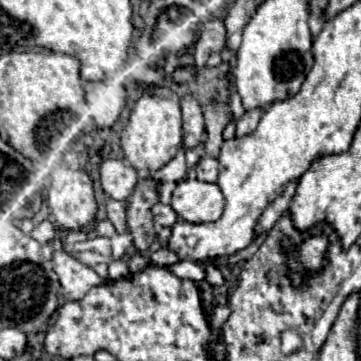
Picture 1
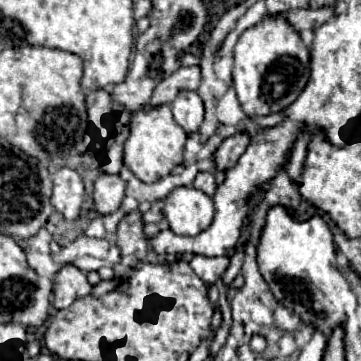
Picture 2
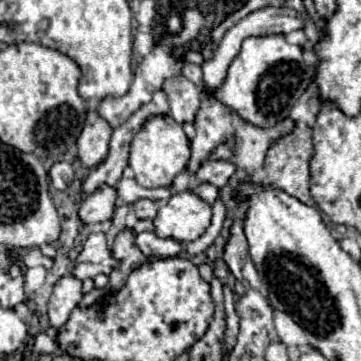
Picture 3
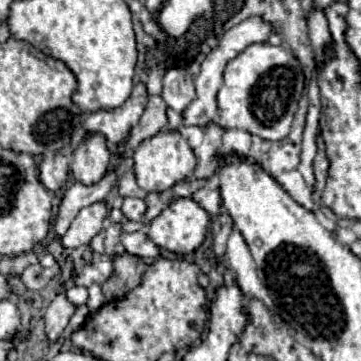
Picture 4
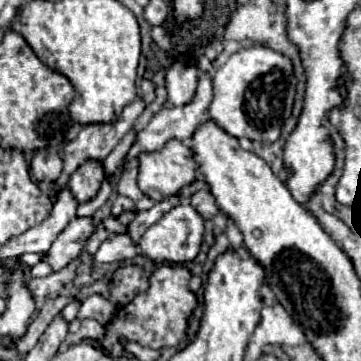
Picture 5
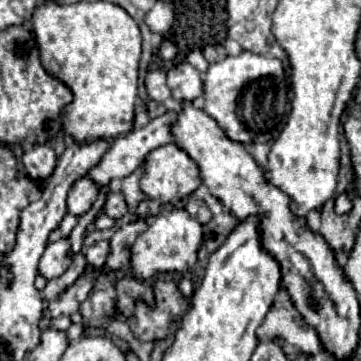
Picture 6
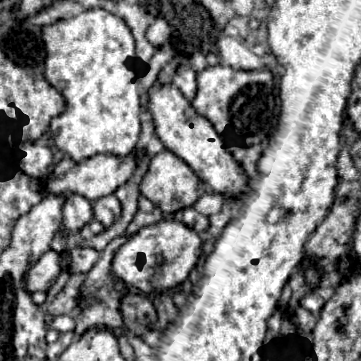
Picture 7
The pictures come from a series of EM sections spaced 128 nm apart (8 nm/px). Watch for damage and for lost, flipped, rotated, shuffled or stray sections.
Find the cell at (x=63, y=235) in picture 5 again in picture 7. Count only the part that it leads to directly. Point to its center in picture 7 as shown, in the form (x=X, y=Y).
(x=43, y=275)

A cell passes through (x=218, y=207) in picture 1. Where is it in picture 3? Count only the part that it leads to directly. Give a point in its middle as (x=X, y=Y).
(x=187, y=216)

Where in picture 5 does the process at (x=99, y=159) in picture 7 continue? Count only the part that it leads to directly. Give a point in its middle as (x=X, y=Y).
(x=179, y=123)

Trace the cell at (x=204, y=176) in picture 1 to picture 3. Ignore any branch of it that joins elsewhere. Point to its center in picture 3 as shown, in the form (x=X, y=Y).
(x=209, y=193)

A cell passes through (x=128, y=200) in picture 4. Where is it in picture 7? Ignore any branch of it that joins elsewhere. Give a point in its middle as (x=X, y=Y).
(x=108, y=209)

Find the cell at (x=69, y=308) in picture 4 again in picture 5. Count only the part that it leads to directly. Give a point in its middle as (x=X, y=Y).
(x=48, y=344)

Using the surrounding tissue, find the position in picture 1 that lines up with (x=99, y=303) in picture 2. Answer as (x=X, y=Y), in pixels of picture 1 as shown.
(x=102, y=300)

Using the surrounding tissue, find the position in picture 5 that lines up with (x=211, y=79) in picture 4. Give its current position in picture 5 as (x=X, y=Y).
(x=211, y=79)

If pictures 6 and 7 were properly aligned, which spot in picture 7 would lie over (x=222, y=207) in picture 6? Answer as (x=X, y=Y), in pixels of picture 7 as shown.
(x=220, y=211)

